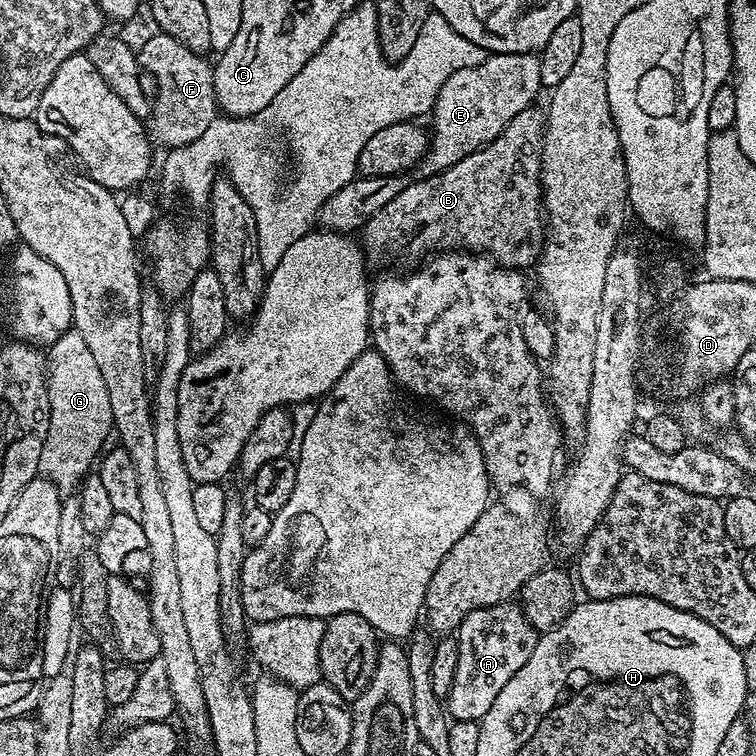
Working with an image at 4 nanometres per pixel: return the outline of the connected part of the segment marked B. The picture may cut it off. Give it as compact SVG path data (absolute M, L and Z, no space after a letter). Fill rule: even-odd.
M533 106L522 110L522 114L517 114L510 126L506 126L506 130L498 134L498 138L494 138L474 154L462 158L462 162L450 166L436 176L416 178L413 184L405 183L400 193L390 202L386 202L382 210L363 221L362 247L367 259L392 260L397 256L400 260L420 262L437 250L461 248L477 254L487 254L503 268L531 269L539 260L546 239L544 190L540 186L545 119L543 107Z

